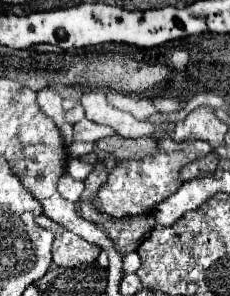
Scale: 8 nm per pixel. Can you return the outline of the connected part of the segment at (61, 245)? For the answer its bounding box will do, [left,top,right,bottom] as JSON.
[52,225,100,267]

